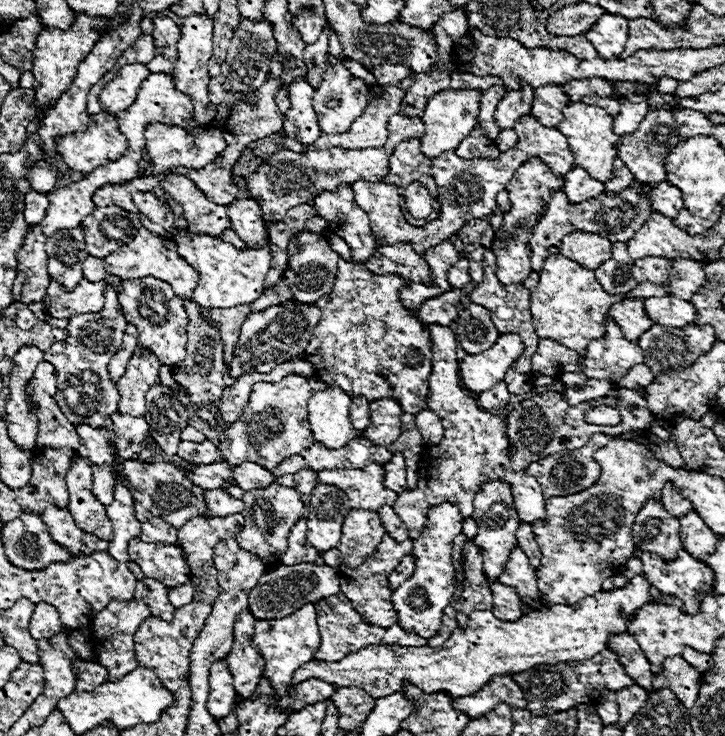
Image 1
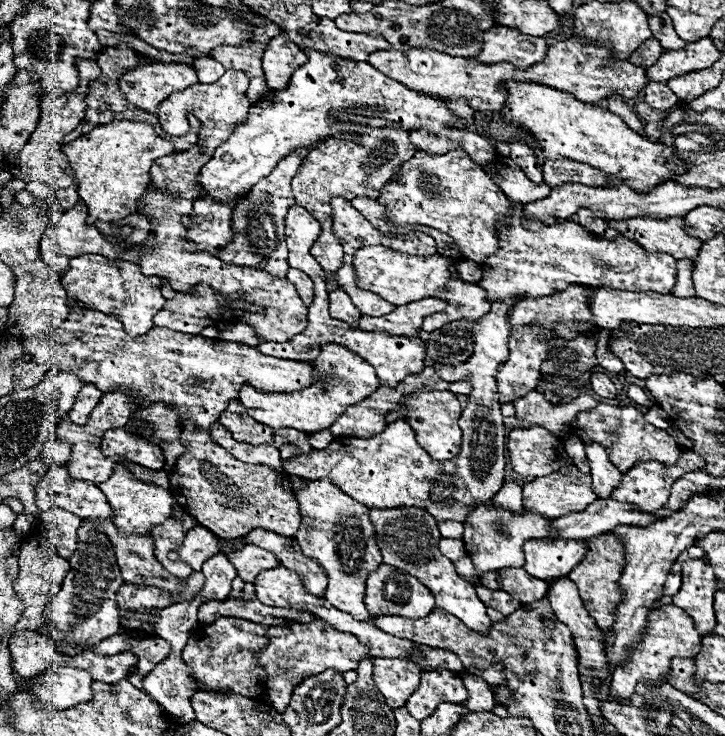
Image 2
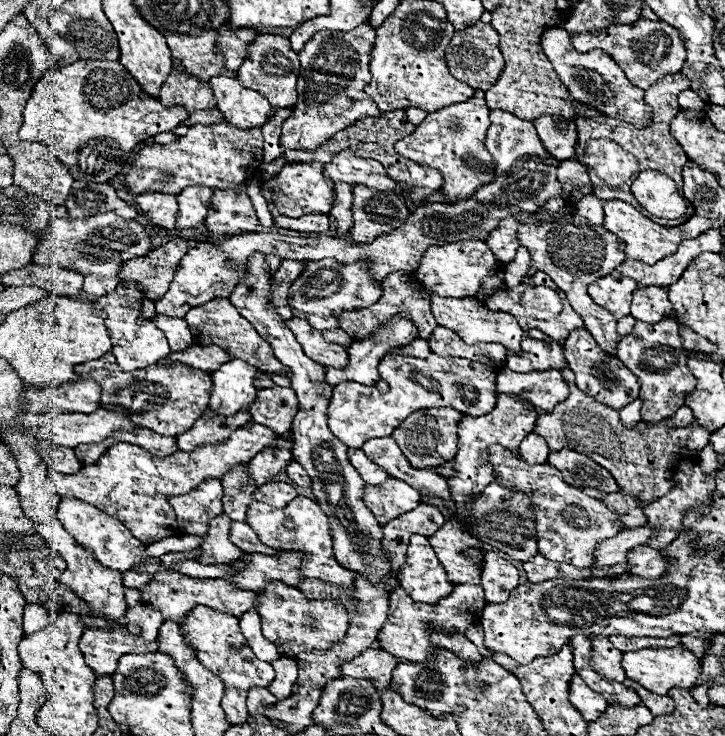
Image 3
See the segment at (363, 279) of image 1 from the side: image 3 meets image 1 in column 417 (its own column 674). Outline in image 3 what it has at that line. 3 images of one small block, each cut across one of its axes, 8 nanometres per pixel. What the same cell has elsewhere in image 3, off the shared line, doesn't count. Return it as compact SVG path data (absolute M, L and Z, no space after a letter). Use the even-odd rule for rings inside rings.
M664 318L656 324L636 322L628 336L622 336L618 344L618 360L634 372L640 380L640 398L644 398L642 406L642 420L656 422L662 418L672 416L690 392L694 392L694 376L686 368L686 350L682 348L682 338L678 336L678 322L674 318Z

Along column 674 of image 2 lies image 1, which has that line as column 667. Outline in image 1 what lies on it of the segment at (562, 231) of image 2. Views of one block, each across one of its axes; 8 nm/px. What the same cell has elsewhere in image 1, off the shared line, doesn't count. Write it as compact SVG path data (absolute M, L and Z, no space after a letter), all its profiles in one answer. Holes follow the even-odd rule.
M612 244L612 256L604 264L600 264L600 268L596 268L596 278L608 294L622 296L622 294L630 292L632 288L636 288L636 284L640 284L644 280L652 280L656 284L670 284L672 294L680 296L684 300L690 300L694 296L694 292L700 288L700 284L704 284L704 280L706 280L702 264L696 262L696 260L684 260L684 258L674 258L674 260L668 260L668 258L630 260L630 256L626 252L626 244Z

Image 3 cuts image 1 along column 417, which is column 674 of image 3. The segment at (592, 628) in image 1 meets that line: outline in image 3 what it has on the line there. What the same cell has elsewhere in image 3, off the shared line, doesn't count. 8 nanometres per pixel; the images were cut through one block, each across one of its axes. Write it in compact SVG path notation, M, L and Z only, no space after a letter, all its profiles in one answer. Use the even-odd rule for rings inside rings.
M674 646L674 648L644 648L636 652L624 652L622 656L622 668L626 676L646 690L666 696L670 688L682 686L682 688L692 688L700 676L700 660L686 650L684 646Z

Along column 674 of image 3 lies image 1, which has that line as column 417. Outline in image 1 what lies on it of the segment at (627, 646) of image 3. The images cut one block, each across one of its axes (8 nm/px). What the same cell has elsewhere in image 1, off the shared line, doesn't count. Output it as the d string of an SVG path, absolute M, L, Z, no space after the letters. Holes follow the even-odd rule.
M336 594L336 596L328 596L328 598L318 600L316 602L316 616L318 616L318 624L320 624L320 640L322 642L320 642L320 648L318 648L318 652L314 654L312 660L340 662L350 652L358 652L360 648L366 648L370 644L384 644L384 646L386 644L398 644L398 646L426 644L424 638L404 632L404 628L400 628L398 624L394 624L390 628L380 628L380 626L364 622L344 594Z

